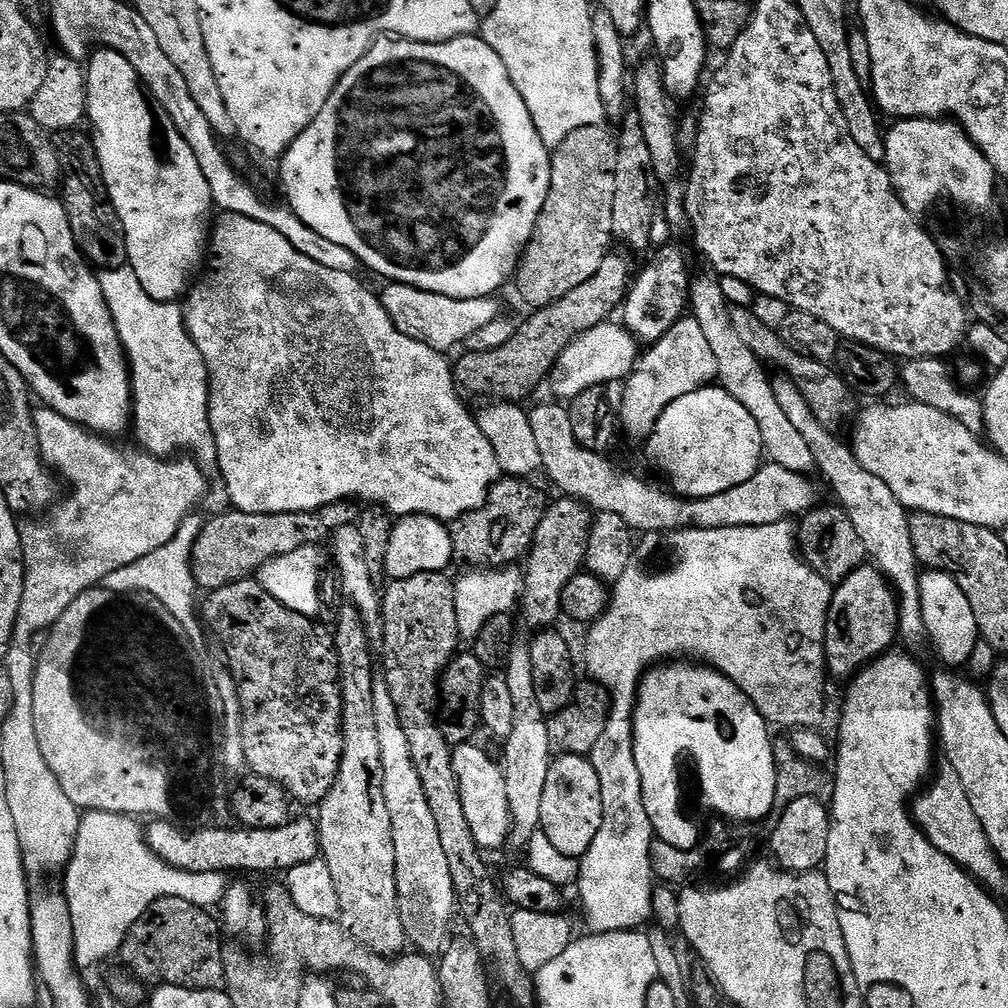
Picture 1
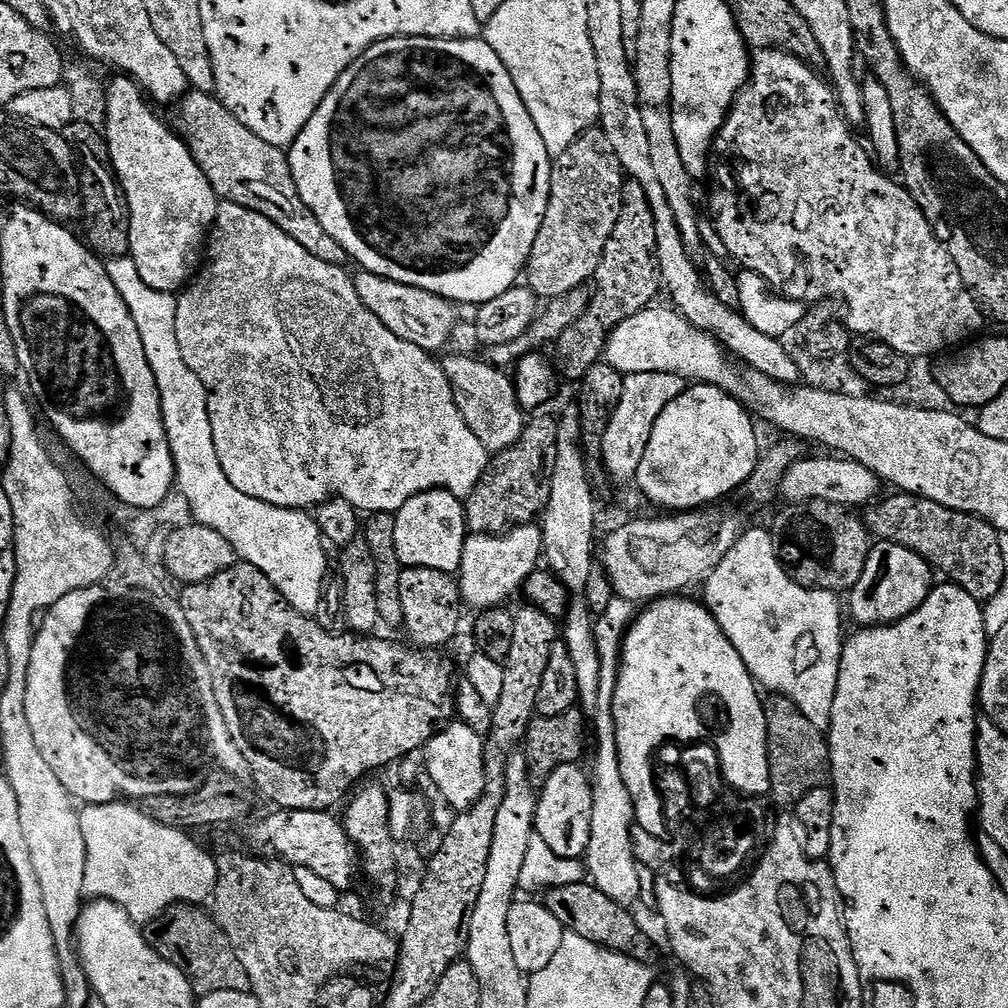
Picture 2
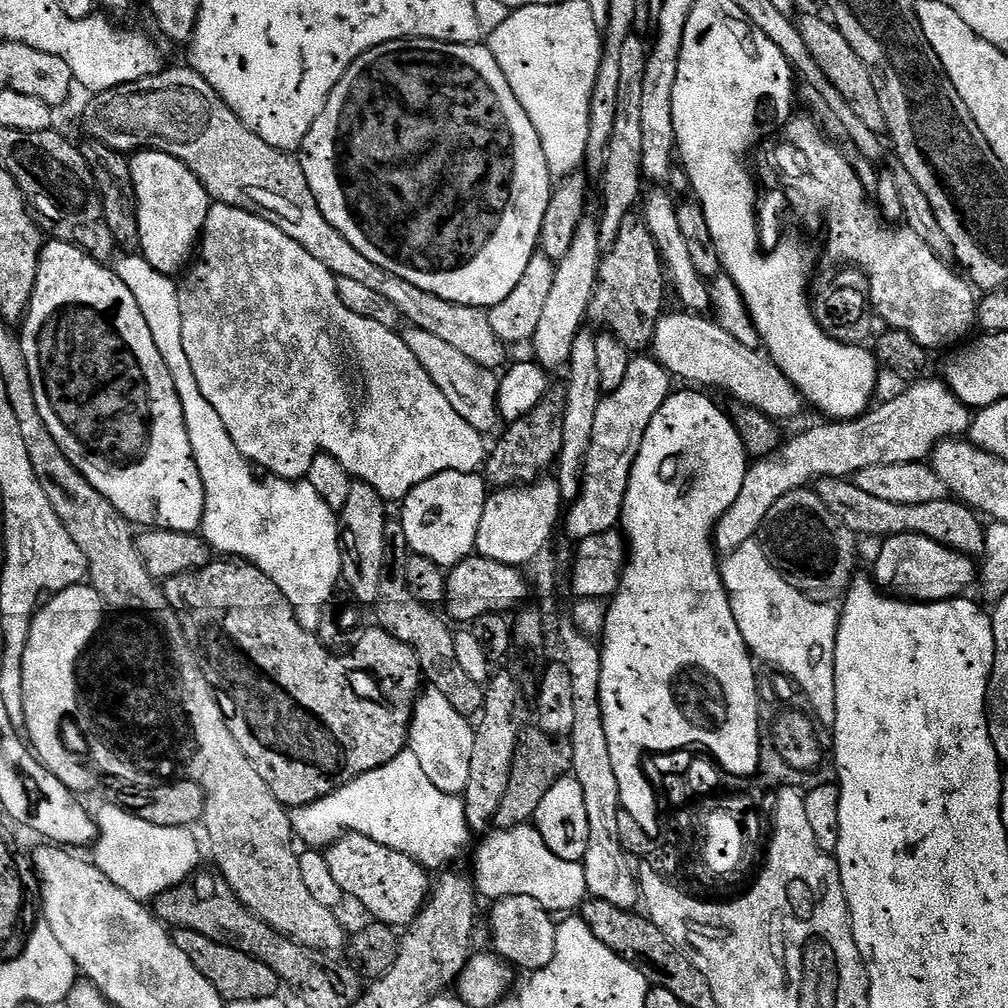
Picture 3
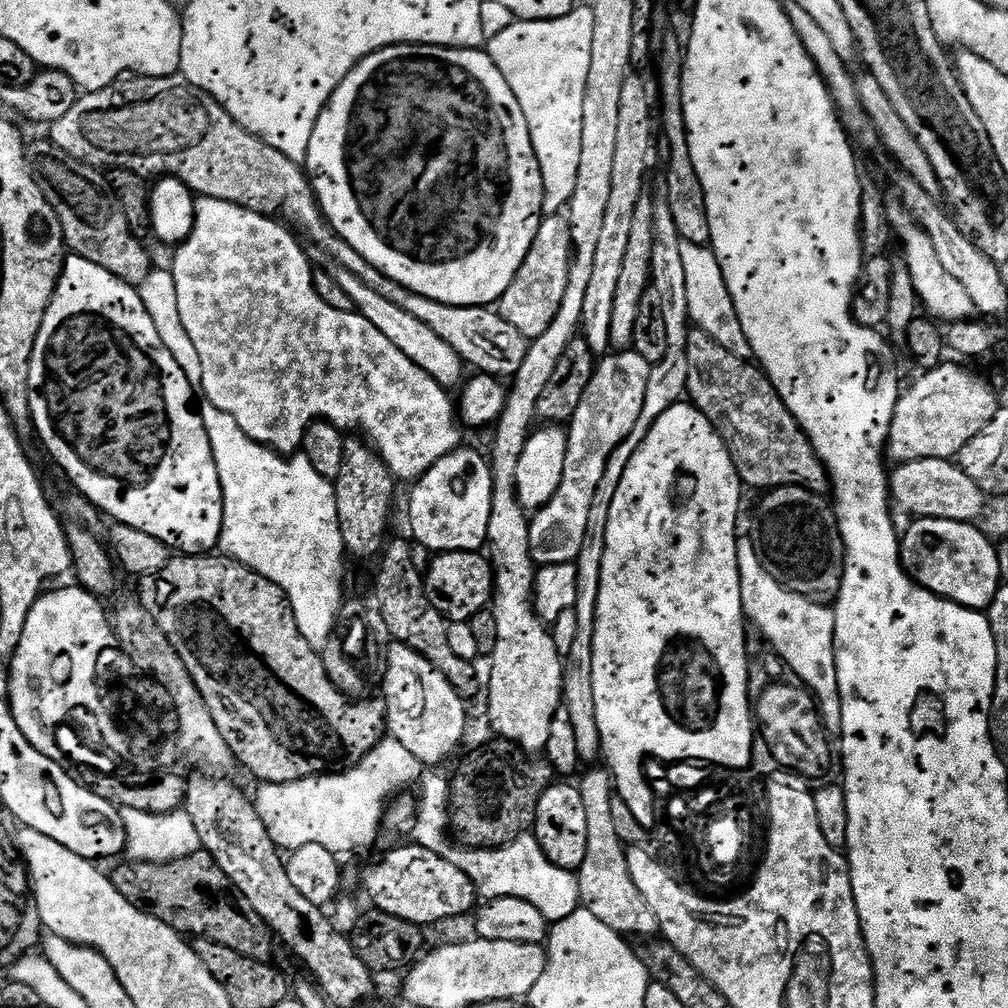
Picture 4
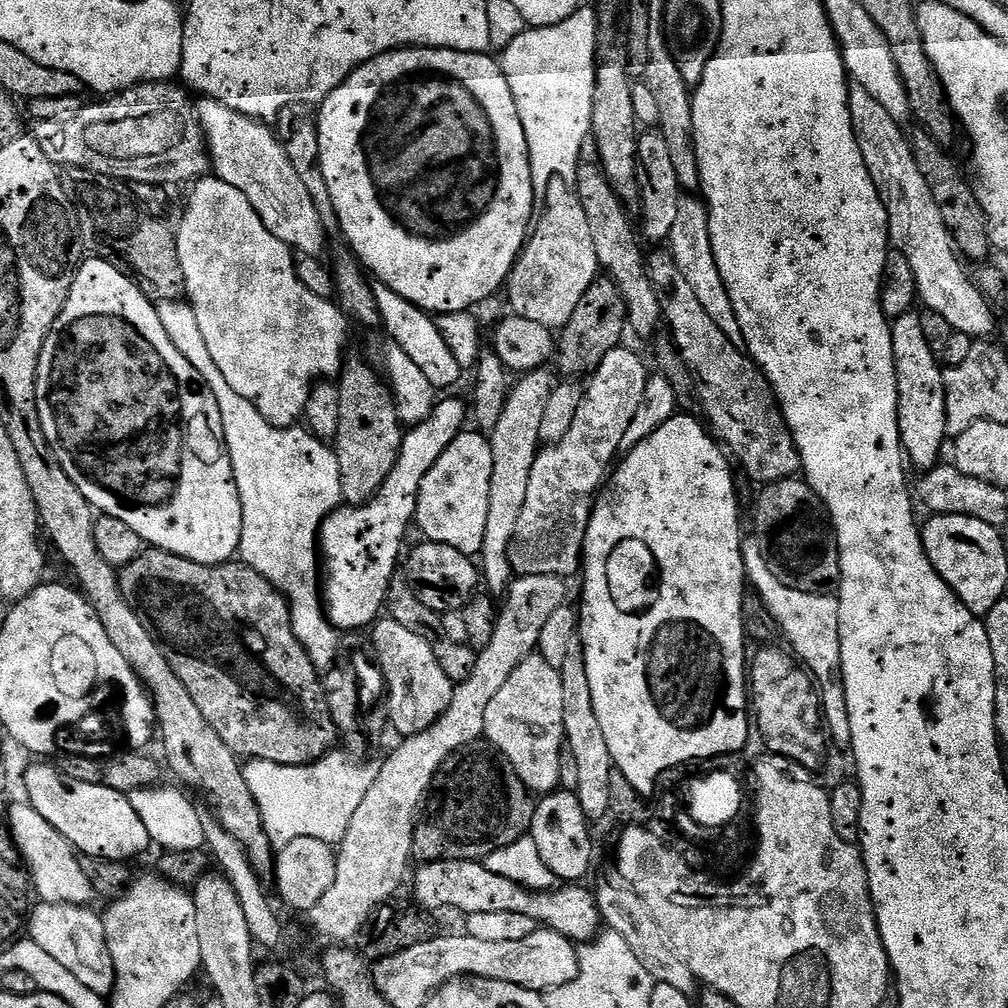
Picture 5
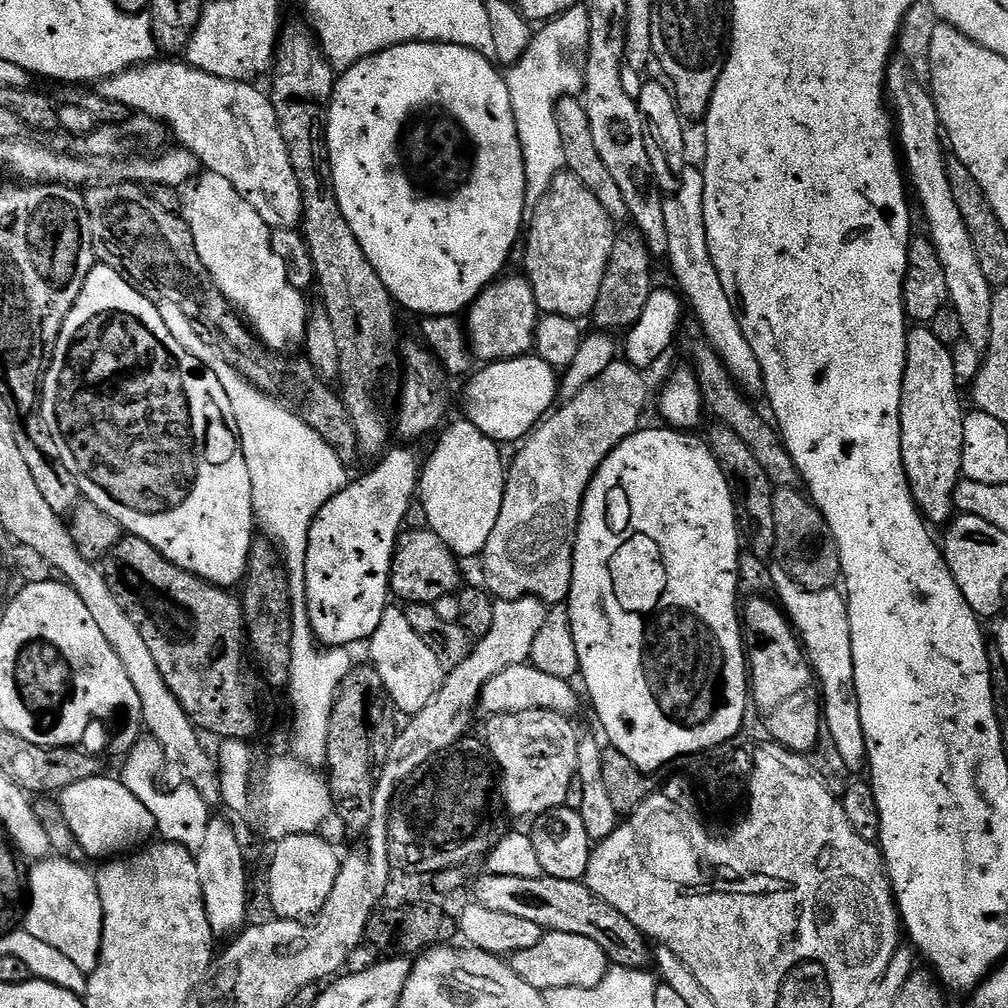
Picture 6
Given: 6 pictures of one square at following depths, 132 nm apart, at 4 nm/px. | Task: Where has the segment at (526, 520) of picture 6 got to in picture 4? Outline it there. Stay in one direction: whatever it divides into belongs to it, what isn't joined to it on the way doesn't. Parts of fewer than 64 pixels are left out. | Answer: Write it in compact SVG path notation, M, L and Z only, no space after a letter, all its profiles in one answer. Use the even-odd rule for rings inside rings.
M616 350L601 360L604 361L601 364L599 361L593 367L590 386L586 386L586 394L582 394L582 402L578 402L578 410L574 410L567 425L568 449L562 482L554 496L546 502L546 506L535 509L528 526L530 554L537 566L571 564L578 558L578 550L582 550L582 542L586 539L586 518L590 518L590 502L594 502L594 490L598 490L598 482L602 482L602 474L606 474L606 462L610 462L610 454L614 454L614 450L627 438L630 430L634 430L634 422L638 422L638 414L642 414L642 402L646 402L646 378L650 378L652 369L646 358L642 358L634 350Z

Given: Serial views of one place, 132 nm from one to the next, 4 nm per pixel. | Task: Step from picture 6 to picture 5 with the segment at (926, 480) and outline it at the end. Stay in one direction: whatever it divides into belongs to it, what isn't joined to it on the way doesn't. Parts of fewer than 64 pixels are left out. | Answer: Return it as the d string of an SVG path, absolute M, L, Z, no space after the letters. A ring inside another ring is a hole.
M913 310L891 321L896 377L898 378L898 426L904 455L919 470L937 467L944 452L944 440L949 439L946 412L945 369L941 357L926 342L922 331L921 313Z

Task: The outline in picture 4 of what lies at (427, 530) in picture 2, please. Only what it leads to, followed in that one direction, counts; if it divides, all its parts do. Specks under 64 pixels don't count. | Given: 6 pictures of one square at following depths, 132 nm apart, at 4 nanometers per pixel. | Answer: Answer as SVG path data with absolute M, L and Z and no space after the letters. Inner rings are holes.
M461 446L455 448L450 454L443 456L430 470L425 472L419 480L411 485L412 493L408 496L408 524L412 527L411 539L415 543L426 546L433 554L437 552L480 552L488 543L488 527L490 526L490 510L492 509L492 466L487 455L475 452L472 448Z

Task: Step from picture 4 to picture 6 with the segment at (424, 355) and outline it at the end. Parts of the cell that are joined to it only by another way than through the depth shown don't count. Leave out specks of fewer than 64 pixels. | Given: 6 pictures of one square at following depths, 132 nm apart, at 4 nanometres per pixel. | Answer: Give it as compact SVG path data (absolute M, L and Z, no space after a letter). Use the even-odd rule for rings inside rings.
M164 58L161 64L149 62L127 68L122 74L110 77L102 84L104 97L111 102L122 102L133 113L149 116L151 120L167 126L171 135L175 139L177 136L180 139L177 141L193 152L207 171L222 174L222 178L226 178L226 182L230 182L230 186L234 186L234 190L238 190L238 194L258 210L269 228L296 228L304 219L302 194L286 142L282 142L282 130L269 93L259 92L255 83L214 78L214 74L206 74L187 62L175 64L172 60L175 59Z

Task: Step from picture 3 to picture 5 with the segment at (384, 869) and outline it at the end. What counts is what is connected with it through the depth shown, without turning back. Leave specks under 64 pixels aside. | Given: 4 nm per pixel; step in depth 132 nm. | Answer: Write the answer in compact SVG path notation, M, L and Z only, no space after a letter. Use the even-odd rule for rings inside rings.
M439 860L417 867L416 877L412 880L415 903L421 909L453 908L465 917L470 914L491 914L510 910L510 914L526 914L534 918L536 925L549 928L573 942L591 942L602 931L602 919L598 910L595 891L588 892L579 883L557 886L546 892L535 892L524 888L502 874L494 874L482 862L474 860Z

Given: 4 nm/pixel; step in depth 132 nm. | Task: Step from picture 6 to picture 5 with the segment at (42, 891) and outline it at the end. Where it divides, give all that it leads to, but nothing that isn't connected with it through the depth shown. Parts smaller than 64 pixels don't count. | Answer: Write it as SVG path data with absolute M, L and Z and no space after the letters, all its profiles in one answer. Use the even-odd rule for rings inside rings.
M37 903L30 912L30 939L46 954L51 954L61 966L66 966L78 982L82 982L94 994L107 997L116 987L114 962L108 953L108 943L104 933L104 922L99 911L91 912L91 907L82 904Z

